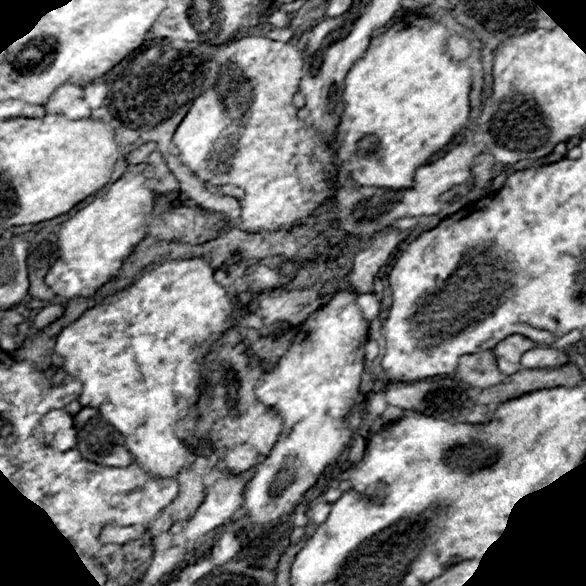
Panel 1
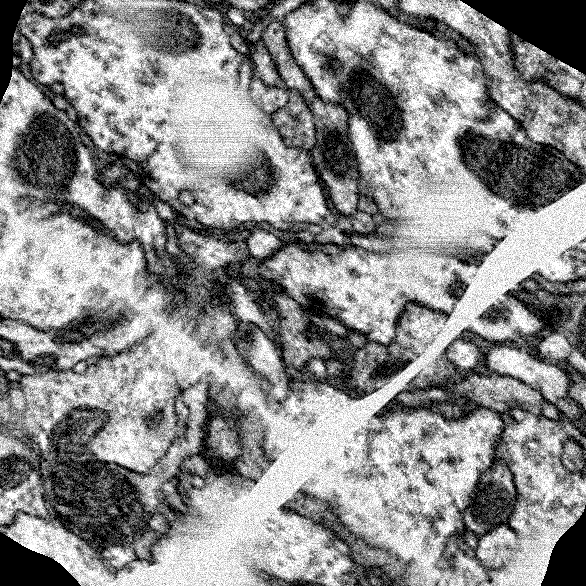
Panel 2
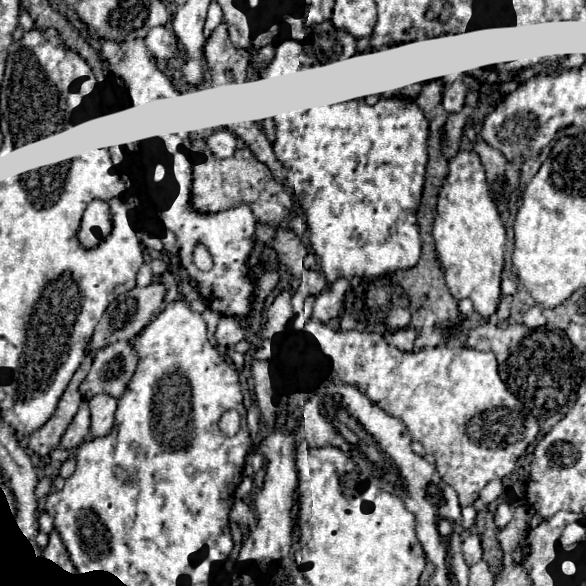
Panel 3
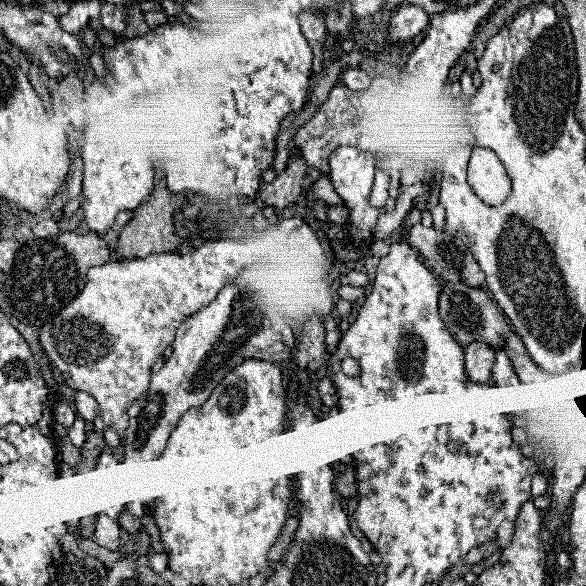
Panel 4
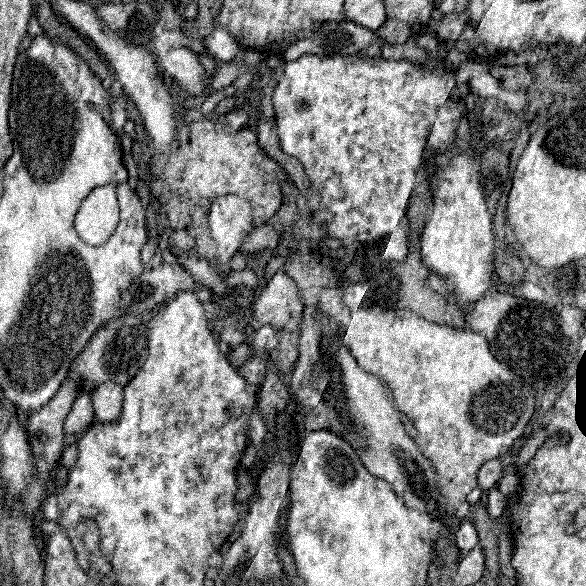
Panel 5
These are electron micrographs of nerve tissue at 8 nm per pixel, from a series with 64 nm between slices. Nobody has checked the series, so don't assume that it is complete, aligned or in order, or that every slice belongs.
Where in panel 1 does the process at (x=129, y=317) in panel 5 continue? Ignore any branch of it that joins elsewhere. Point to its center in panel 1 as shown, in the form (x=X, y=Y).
(x=480, y=369)

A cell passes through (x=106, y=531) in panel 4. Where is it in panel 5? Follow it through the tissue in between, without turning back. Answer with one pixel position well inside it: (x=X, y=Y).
(x=469, y=571)

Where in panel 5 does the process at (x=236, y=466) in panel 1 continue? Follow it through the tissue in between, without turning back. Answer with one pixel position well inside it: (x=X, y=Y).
(x=237, y=119)

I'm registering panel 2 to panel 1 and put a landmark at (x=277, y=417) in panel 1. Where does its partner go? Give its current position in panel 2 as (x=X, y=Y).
(x=406, y=318)

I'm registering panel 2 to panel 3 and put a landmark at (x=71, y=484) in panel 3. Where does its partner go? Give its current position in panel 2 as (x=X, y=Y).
(x=221, y=36)

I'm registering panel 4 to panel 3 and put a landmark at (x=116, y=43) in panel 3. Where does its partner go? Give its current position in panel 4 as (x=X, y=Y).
(x=461, y=20)

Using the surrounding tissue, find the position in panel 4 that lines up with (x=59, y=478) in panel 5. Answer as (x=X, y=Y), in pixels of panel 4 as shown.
(x=529, y=458)

